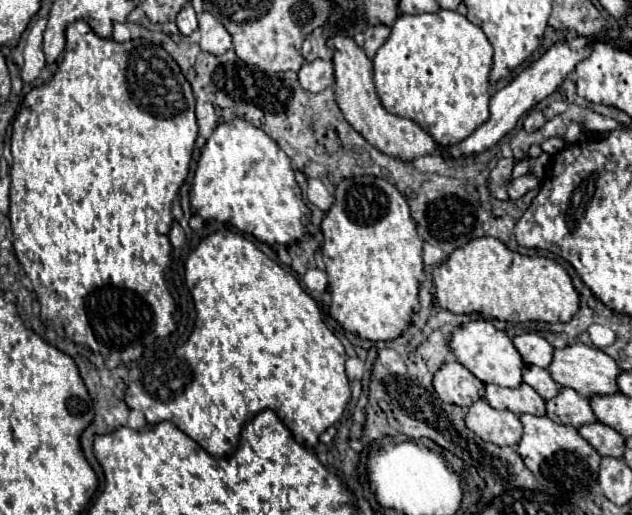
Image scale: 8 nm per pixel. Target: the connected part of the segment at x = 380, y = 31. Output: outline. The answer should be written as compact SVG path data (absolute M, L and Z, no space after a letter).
M375 25L365 31L365 53L369 59L373 59L373 55L381 47L381 43L385 43L389 33L391 33L391 27L387 25Z

